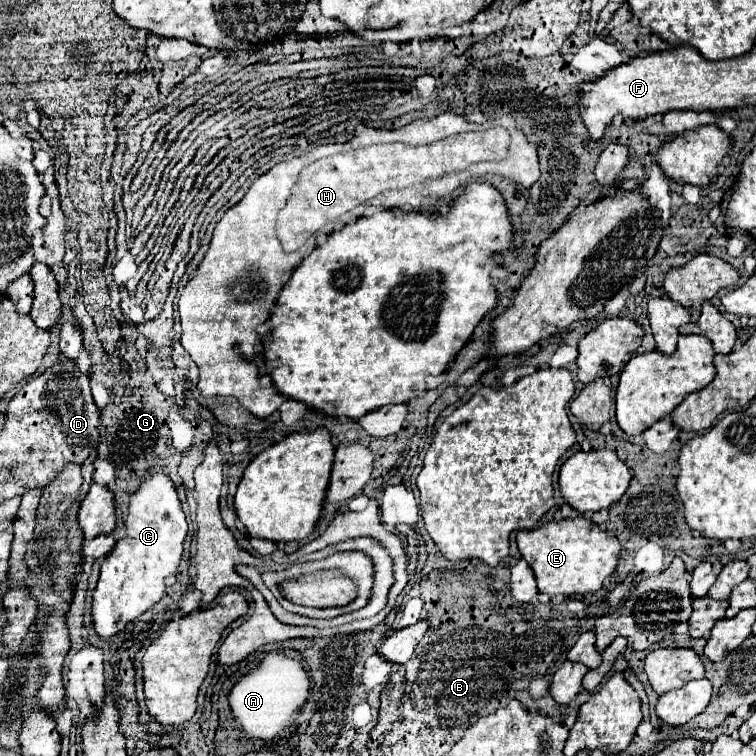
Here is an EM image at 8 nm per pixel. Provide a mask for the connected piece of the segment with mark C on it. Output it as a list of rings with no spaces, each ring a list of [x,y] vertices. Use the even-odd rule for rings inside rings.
[[[163,471],[147,473],[141,479],[135,493],[131,493],[125,529],[127,529],[127,535],[123,539],[119,539],[117,545],[105,557],[105,561],[101,565],[101,575],[99,575],[97,587],[93,591],[93,609],[91,609],[93,625],[101,637],[109,637],[109,635],[123,631],[125,623],[133,621],[135,617],[145,613],[151,605],[155,605],[165,593],[165,581],[177,571],[177,565],[179,565],[179,559],[183,553],[185,535],[187,535],[187,521],[185,521],[185,513],[181,509],[181,501],[177,497],[177,487]]]

